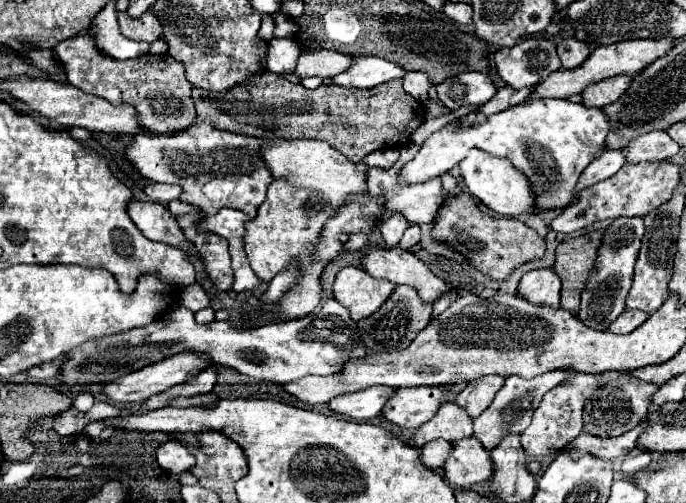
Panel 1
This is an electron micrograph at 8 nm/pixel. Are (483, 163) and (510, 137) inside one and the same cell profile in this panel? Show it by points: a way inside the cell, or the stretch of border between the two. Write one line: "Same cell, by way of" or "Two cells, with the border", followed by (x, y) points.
Two cells, with the border (459, 166), (473, 149), (482, 150), (494, 157), (509, 159), (530, 180), (532, 189), (537, 193), (537, 212)

